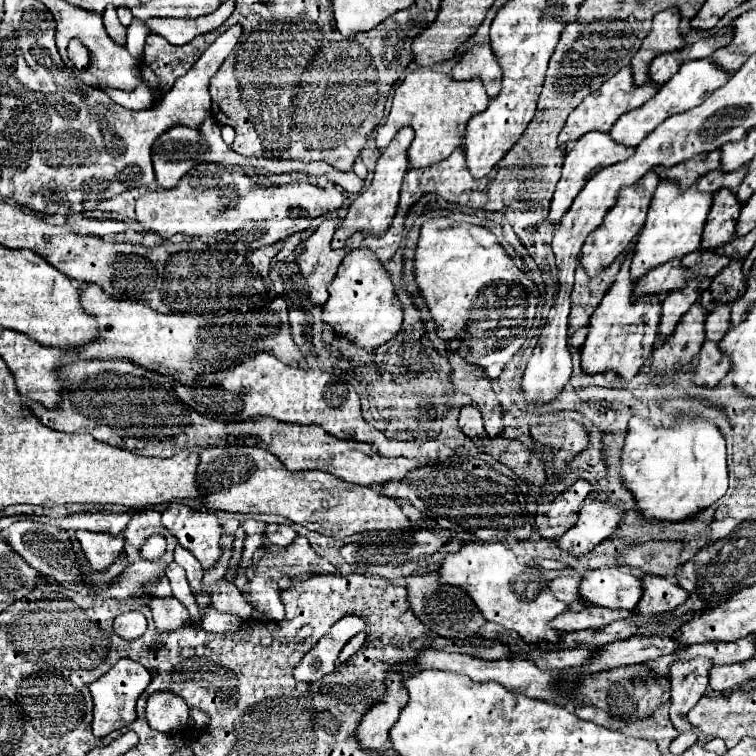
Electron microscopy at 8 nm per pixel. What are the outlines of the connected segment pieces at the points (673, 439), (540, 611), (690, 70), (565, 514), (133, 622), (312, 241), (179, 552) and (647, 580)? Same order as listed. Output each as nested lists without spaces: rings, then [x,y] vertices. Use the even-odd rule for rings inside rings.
[[[675,412],[671,414],[671,418],[671,426],[655,426],[651,418],[641,416],[633,416],[629,420],[629,430],[621,456],[621,478],[625,486],[633,492],[637,500],[637,510],[645,518],[685,520],[695,516],[699,510],[715,504],[727,492],[727,452],[723,432],[715,426],[715,422],[703,416]]]
[[[469,542],[459,552],[447,554],[441,564],[441,584],[461,586],[481,614],[501,624],[507,630],[515,630],[529,644],[559,644],[561,632],[551,628],[551,620],[563,614],[569,604],[563,604],[555,598],[539,568],[525,566],[517,560],[517,556],[503,542]]]
[[[703,58],[703,60],[689,60],[685,62],[679,72],[669,80],[665,82],[659,92],[643,106],[623,114],[615,126],[613,126],[613,140],[619,142],[619,144],[625,144],[625,146],[637,146],[649,132],[653,132],[653,128],[657,128],[665,118],[673,116],[673,114],[679,114],[679,112],[685,112],[693,106],[699,106],[715,88],[721,88],[723,84],[729,82],[733,74],[727,74],[719,64],[715,64],[711,58]]]
[[[579,478],[567,492],[561,492],[553,502],[539,504],[535,512],[535,526],[543,538],[559,538],[571,524],[575,524],[579,506],[591,494],[593,484]]]
[[[125,612],[119,614],[119,636],[133,640],[139,638],[147,630],[147,620],[141,612]]]
[[[323,222],[305,242],[305,250],[299,256],[301,274],[309,274],[309,296],[315,304],[323,306],[327,302],[327,284],[335,278],[335,272],[347,254],[345,248],[331,248],[333,226]]]
[[[177,546],[177,548],[175,548],[175,562],[185,568],[191,590],[193,590],[193,592],[199,592],[199,590],[201,590],[199,584],[201,584],[201,578],[203,578],[203,568],[201,568],[199,560],[197,560],[191,552],[187,552],[187,548]]]
[[[643,576],[643,596],[635,608],[641,614],[663,614],[673,612],[679,604],[687,600],[687,592],[663,576]]]

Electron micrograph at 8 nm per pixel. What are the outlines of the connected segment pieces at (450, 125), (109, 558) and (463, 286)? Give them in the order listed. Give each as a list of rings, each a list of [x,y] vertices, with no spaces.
[[[415,70],[395,88],[391,112],[385,124],[377,130],[375,140],[379,148],[385,148],[401,126],[413,126],[415,138],[409,146],[409,166],[423,168],[445,160],[459,144],[463,144],[465,126],[469,118],[487,108],[489,96],[479,78],[453,80],[451,76],[437,70]]]
[[[77,530],[75,536],[93,570],[105,570],[123,552],[123,536],[95,534],[87,530]]]
[[[435,218],[421,226],[415,250],[415,280],[437,328],[447,320],[487,320],[485,308],[533,304],[539,294],[537,284],[527,278],[525,270],[515,266],[489,228],[461,222],[435,230]]]

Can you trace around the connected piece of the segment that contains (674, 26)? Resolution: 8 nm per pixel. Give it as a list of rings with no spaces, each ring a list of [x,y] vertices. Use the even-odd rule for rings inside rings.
[[[671,8],[655,14],[653,18],[653,28],[643,40],[639,52],[631,60],[633,66],[633,80],[635,84],[645,84],[649,82],[649,64],[655,56],[663,52],[673,52],[685,46],[685,36],[679,30],[681,24],[681,14],[671,12]]]

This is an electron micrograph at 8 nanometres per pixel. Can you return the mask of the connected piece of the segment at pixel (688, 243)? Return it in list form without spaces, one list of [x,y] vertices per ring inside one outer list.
[[[661,180],[653,194],[645,226],[635,244],[631,278],[639,280],[647,270],[659,264],[671,258],[683,258],[685,254],[699,250],[699,240],[703,238],[703,224],[707,224],[707,212],[711,210],[711,200],[713,194],[699,190],[695,184],[683,190],[677,180]]]

